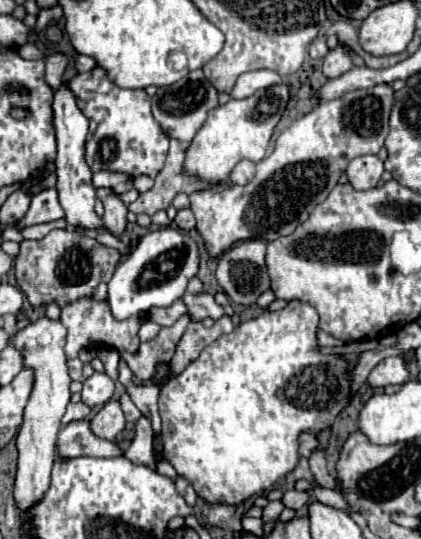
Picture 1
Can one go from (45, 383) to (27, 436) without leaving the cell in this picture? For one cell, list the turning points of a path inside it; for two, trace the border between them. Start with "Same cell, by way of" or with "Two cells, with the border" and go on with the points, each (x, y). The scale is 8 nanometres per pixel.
Same cell, by way of (27, 431)

